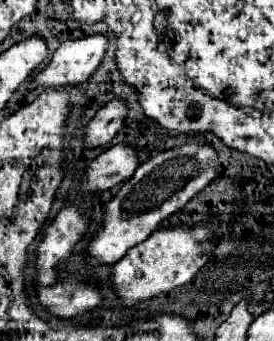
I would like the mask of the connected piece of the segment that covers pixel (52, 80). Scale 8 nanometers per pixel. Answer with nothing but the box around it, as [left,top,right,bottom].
[30,35,108,89]

